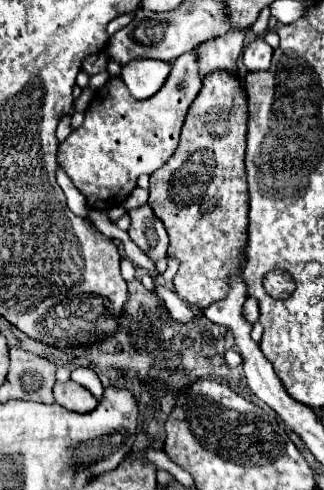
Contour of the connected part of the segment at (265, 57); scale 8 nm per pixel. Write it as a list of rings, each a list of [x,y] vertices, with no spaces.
[[[264,39],[252,41],[244,49],[244,65],[248,71],[266,71],[270,69],[270,59],[272,59],[272,47],[264,43]]]

